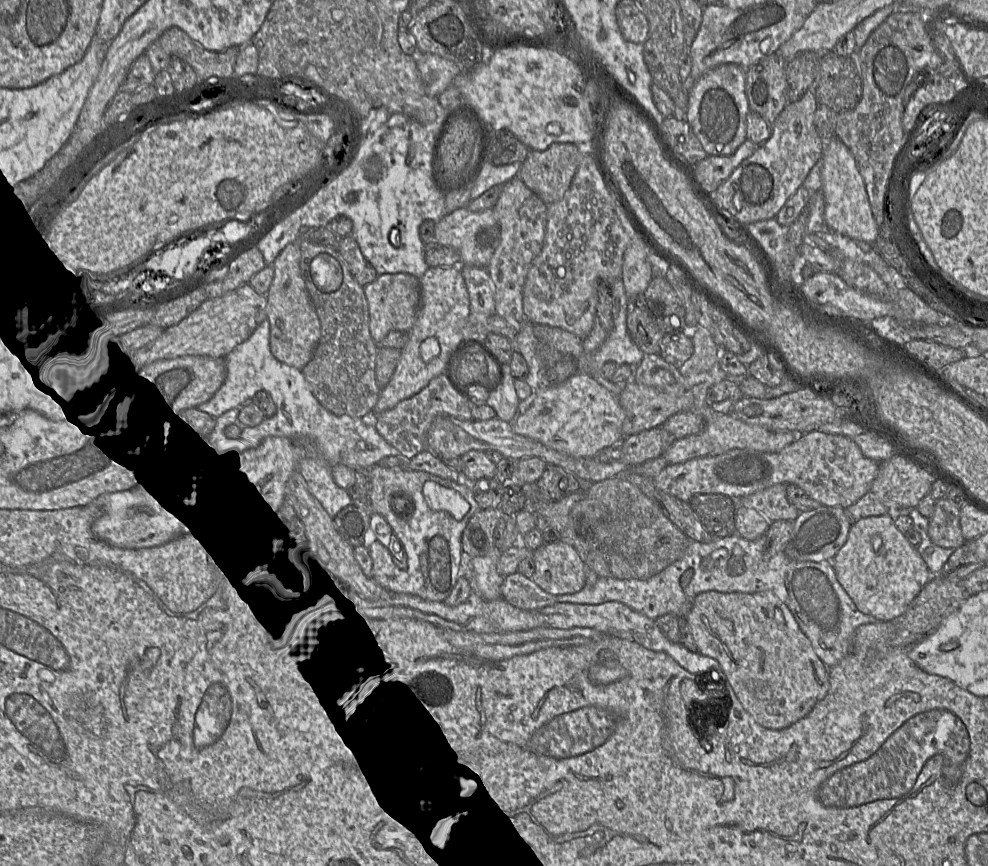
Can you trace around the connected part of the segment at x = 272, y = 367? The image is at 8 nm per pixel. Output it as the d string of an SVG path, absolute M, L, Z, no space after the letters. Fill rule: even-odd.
M265 319L243 343L236 346L225 357L226 379L214 396L202 404L199 409L214 418L251 400L261 390L267 391L274 399L274 410L268 420L254 427L240 425L242 441L239 446L229 446L247 454L257 449L261 443L273 437L285 437L293 440L307 441L309 448L314 447L316 455L306 457L298 464L297 471L303 477L309 493L322 505L333 518L348 506L352 499L348 492L338 487L332 477L332 467L343 464L356 470L368 470L386 457L401 455L398 450L387 443L369 419L337 416L328 412L313 395L301 370L277 361L270 351L270 325Z

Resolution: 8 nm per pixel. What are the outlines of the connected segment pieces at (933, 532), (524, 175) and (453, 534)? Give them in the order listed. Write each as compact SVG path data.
M946 497L937 500L929 524L929 536L934 544L957 549L966 543L960 527L960 509Z
M553 143L544 151L530 150L518 177L546 204L561 200L583 158L575 143Z
M378 465L367 472L370 480L369 502L372 508L370 529L365 543L372 559L372 577L392 593L405 593L427 601L443 602L464 572L462 533L469 519L481 508L469 483L454 482L423 471L385 469Z

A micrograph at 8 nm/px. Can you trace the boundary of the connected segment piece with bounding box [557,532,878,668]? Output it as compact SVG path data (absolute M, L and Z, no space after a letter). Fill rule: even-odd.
M736 532L710 542L690 540L681 558L648 579L598 577L592 586L584 586L576 593L557 595L557 603L620 602L655 620L667 613L685 617L693 599L702 592L771 591L788 606L820 660L829 668L837 665L850 652L856 629L878 620L857 608L839 583L832 561L794 561L784 551L769 556L765 543L765 536L748 540Z

